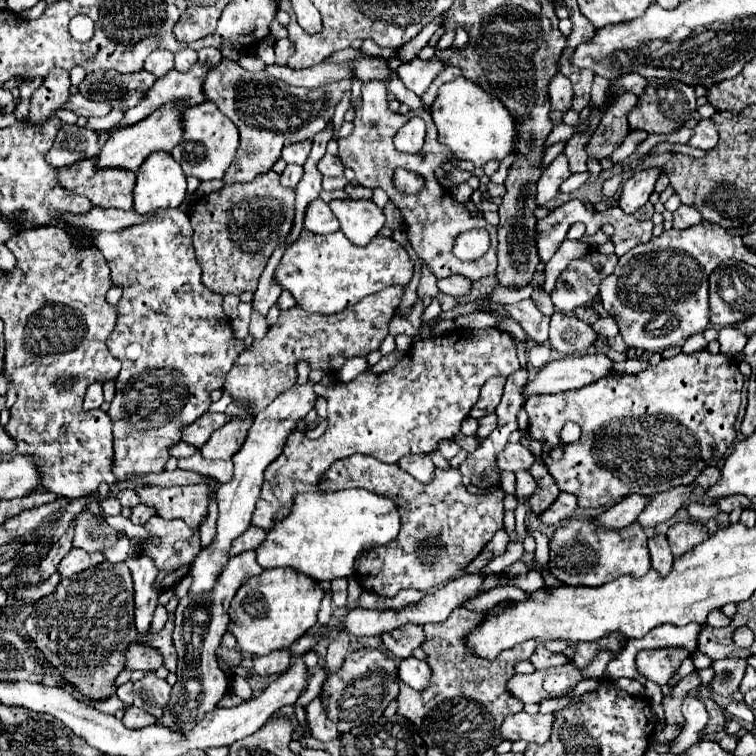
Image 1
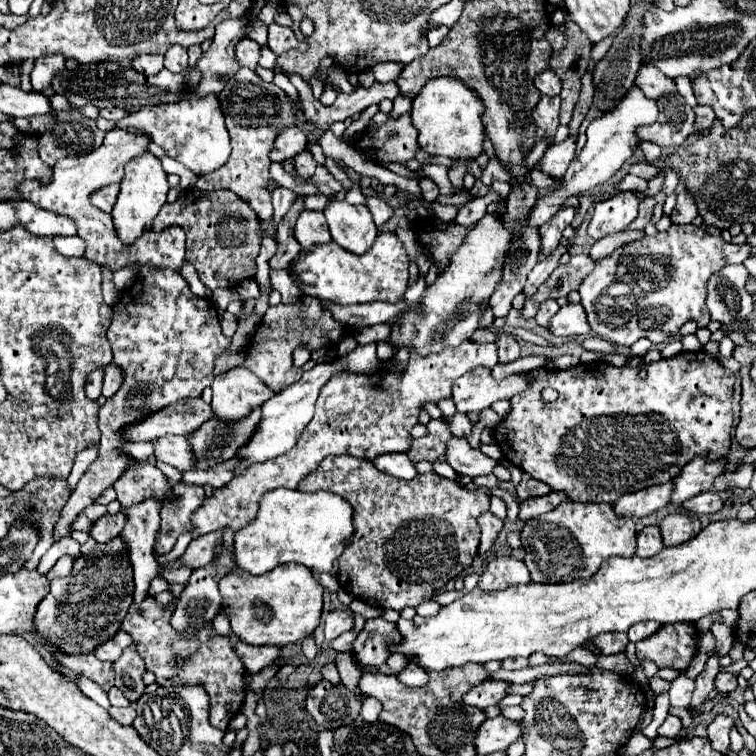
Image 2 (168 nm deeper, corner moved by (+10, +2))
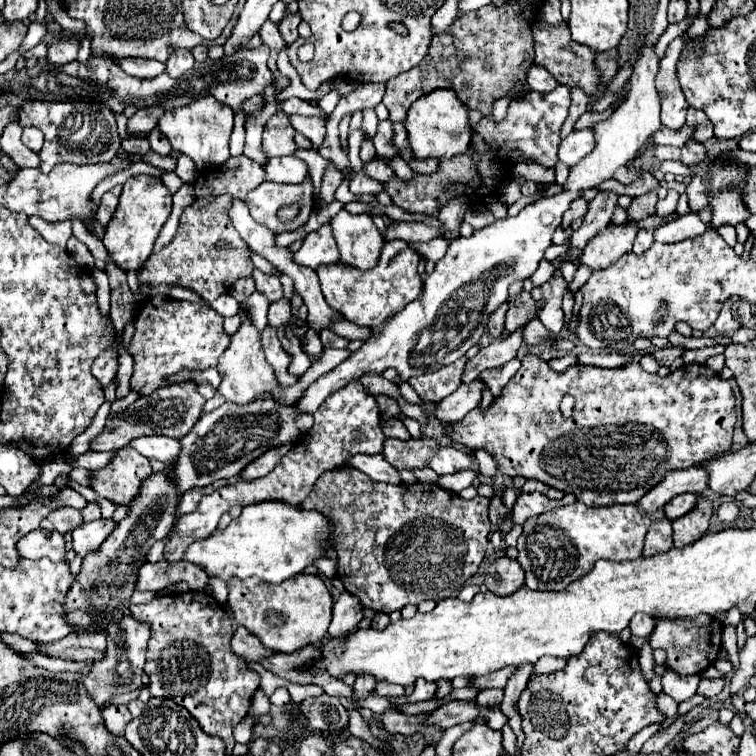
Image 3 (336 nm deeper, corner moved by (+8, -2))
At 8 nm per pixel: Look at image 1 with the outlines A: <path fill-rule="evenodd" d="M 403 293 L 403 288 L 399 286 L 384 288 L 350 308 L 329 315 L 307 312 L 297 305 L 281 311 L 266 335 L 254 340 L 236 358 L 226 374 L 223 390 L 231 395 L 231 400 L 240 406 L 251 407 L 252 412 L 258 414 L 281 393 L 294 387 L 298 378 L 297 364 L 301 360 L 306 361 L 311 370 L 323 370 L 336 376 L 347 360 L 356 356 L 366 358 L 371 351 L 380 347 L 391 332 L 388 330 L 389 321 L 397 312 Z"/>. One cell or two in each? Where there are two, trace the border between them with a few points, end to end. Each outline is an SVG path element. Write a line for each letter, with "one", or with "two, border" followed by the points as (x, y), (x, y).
A: one

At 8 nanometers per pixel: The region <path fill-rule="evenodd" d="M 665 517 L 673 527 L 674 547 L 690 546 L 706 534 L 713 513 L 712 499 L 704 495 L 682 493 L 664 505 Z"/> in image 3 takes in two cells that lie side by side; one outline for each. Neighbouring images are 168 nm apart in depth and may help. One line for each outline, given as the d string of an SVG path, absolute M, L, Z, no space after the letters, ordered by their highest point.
M682 493L670 499L666 505L664 505L664 514L669 521L675 521L680 517L689 513L697 503L697 496L692 493Z
M697 495L698 502L694 508L683 517L671 521L673 527L674 547L690 546L706 534L709 529L713 513L712 499L704 495Z

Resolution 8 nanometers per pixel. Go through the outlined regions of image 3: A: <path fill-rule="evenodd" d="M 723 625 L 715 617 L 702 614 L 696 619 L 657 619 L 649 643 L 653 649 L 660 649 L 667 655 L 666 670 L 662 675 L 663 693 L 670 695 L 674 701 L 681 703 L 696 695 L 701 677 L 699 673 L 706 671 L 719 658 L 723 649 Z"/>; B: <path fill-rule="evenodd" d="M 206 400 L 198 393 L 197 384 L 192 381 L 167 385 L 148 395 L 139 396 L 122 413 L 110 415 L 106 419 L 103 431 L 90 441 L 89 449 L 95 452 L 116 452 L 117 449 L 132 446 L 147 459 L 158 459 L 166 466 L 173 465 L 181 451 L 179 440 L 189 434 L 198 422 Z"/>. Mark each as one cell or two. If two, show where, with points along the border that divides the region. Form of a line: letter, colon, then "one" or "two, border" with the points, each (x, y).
A: two, border (666, 666), (673, 668), (681, 674), (698, 675)
B: two, border (178, 440), (162, 434), (142, 435), (136, 437), (129, 445)

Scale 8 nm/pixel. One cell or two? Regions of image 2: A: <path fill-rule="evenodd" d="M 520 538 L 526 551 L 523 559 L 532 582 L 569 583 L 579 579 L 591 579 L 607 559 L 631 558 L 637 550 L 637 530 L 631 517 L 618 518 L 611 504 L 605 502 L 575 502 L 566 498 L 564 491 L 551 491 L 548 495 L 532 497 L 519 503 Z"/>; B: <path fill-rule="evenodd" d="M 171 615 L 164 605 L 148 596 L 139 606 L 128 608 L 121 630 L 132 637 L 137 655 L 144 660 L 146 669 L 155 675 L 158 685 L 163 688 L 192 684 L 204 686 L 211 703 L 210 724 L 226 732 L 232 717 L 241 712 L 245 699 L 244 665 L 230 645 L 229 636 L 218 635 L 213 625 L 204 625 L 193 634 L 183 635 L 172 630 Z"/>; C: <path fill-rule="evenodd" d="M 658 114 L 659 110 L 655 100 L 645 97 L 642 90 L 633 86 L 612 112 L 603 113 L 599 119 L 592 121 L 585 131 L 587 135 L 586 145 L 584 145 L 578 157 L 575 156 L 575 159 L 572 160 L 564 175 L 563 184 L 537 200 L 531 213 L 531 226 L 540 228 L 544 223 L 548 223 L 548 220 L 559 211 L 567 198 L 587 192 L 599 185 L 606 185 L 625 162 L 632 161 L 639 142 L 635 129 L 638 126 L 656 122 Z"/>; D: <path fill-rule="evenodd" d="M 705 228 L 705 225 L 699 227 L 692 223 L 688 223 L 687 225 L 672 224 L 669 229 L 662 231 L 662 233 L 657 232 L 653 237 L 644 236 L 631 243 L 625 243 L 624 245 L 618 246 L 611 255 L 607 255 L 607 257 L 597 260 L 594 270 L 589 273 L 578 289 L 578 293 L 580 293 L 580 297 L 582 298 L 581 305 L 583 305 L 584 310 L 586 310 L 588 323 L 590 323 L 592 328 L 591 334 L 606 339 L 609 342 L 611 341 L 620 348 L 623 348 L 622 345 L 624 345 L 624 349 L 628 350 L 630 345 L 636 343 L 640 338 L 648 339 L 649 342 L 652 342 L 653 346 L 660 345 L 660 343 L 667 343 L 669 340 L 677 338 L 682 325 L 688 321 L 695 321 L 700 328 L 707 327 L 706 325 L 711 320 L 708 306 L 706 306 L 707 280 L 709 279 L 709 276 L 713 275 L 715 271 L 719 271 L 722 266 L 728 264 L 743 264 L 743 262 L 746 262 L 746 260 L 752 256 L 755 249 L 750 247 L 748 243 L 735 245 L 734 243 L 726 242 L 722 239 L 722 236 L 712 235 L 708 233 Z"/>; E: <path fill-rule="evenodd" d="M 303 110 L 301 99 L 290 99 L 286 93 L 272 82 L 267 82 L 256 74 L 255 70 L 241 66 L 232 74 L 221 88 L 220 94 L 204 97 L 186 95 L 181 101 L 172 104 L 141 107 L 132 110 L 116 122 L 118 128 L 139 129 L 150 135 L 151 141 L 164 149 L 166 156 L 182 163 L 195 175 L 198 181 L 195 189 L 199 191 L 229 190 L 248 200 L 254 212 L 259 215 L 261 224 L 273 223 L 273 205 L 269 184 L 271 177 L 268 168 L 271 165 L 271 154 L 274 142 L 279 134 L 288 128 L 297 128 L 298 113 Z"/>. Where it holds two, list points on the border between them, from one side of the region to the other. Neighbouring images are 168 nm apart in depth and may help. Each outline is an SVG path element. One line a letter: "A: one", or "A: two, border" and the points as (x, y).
A: two, border (566, 500), (560, 502), (548, 512), (522, 523)
B: one
C: one
D: one
E: two, border (217, 94), (216, 101), (224, 117), (230, 151), (224, 164), (210, 173), (198, 176)

